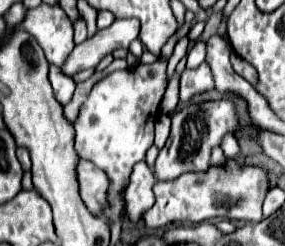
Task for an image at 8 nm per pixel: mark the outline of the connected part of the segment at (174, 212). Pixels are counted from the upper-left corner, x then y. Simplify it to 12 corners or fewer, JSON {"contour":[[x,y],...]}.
{"contour":[[236,161],[156,183],[150,229],[260,221],[268,173]]}

